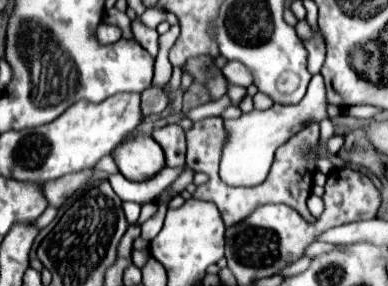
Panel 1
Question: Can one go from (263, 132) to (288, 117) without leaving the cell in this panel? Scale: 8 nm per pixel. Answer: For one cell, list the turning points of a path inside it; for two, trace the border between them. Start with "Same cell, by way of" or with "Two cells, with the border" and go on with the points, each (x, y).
Same cell, by way of (276, 122)

